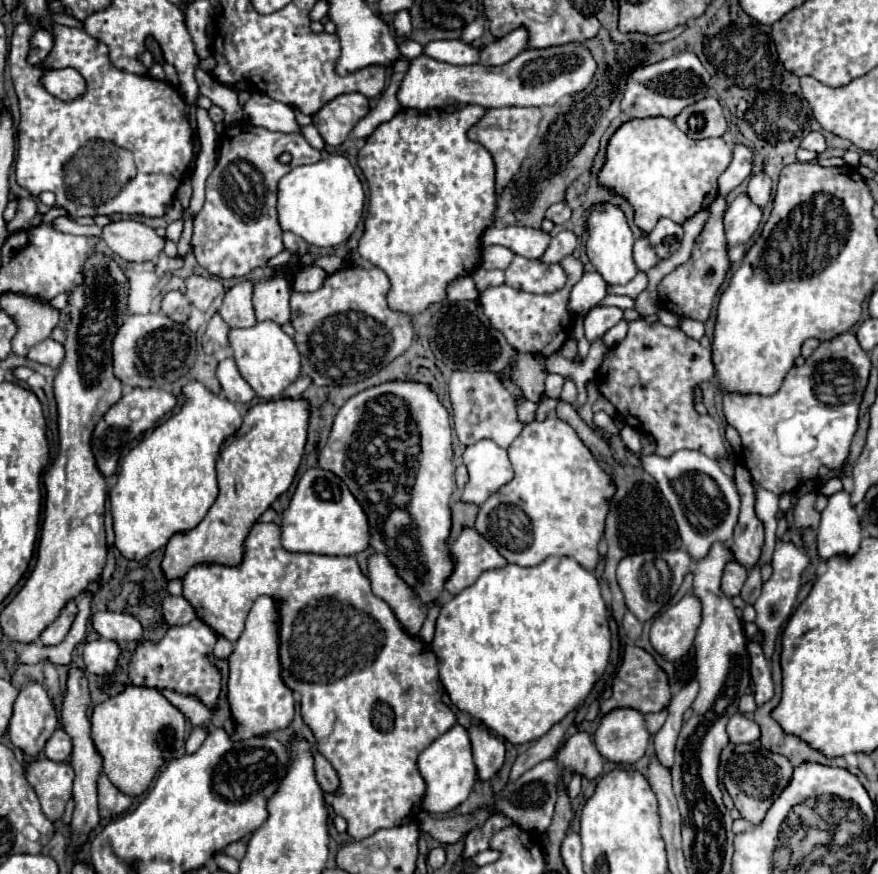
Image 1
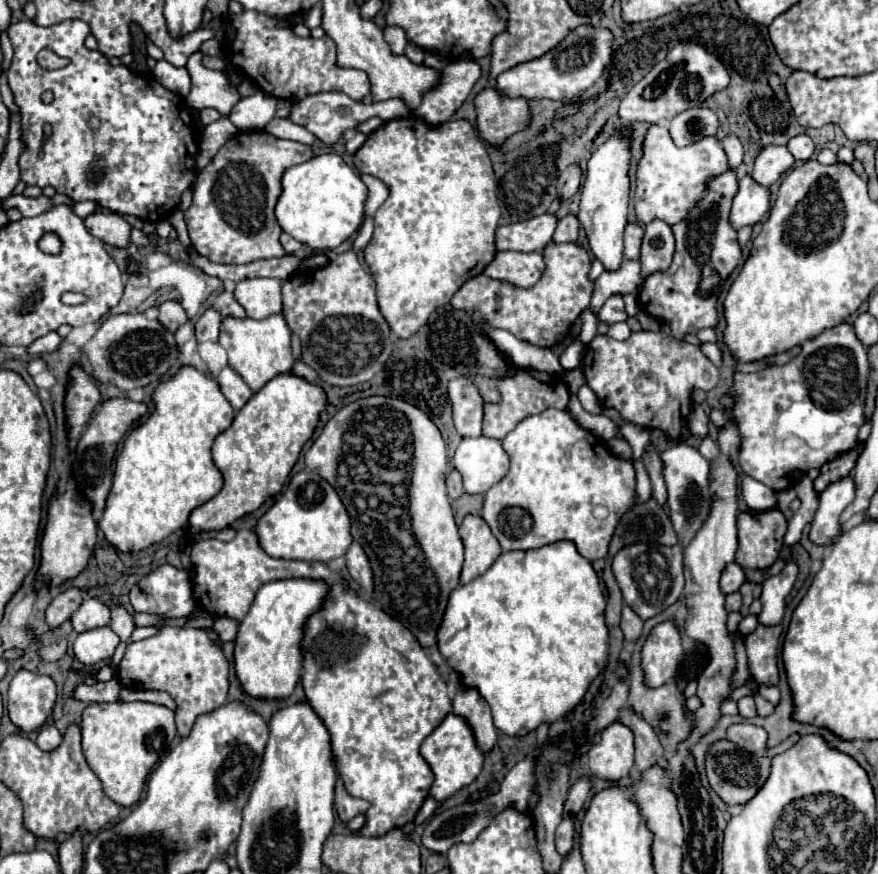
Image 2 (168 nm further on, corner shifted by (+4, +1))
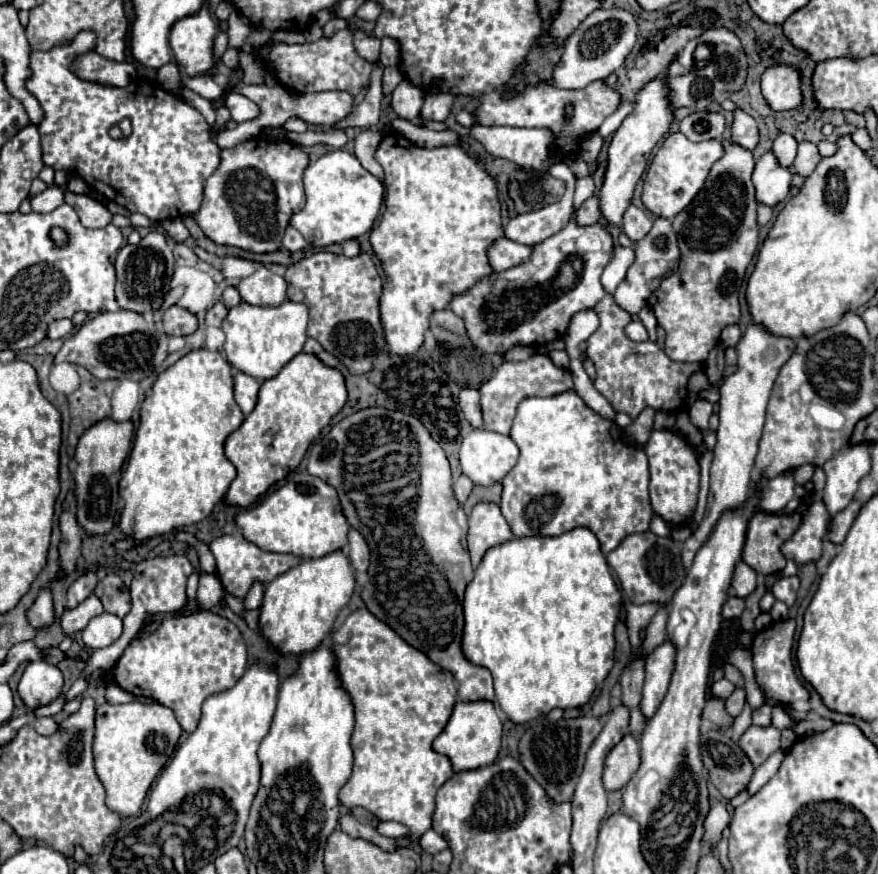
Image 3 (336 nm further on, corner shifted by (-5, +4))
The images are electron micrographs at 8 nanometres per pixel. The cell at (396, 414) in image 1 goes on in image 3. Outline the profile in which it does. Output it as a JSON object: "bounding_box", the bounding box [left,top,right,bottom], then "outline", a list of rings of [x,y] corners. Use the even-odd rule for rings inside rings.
{"bounding_box":[308,406,494,702],"outline":[[[380,406],[358,410],[338,422],[322,440],[312,444],[308,450],[308,472],[338,490],[348,524],[356,528],[370,546],[370,568],[362,584],[366,608],[440,668],[450,670],[458,682],[458,698],[462,702],[494,702],[490,672],[468,662],[460,648],[464,626],[462,598],[466,584],[474,576],[466,542],[468,522],[452,492],[448,456],[432,434],[428,434],[428,428],[416,416],[400,410],[384,410]]]}

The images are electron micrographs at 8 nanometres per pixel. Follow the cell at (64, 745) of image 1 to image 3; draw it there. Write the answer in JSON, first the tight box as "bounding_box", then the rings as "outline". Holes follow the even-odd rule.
{"bounding_box":[34,718,58,736],"outline":[[[36,718],[34,720],[34,730],[42,736],[52,736],[58,730],[58,724],[52,718]]]}

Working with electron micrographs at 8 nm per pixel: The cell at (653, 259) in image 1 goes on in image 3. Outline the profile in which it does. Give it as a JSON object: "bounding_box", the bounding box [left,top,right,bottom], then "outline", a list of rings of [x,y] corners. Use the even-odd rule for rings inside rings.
{"bounding_box":[622,206,652,242],"outline":[[[630,206],[624,212],[624,226],[622,226],[622,230],[624,230],[624,234],[632,242],[638,242],[640,238],[644,238],[650,232],[650,228],[652,228],[650,218],[642,210],[638,210],[636,206]]]}

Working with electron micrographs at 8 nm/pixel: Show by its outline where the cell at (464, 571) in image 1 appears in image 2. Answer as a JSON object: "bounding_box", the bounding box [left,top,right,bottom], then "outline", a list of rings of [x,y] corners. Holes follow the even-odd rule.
{"bounding_box":[459,515,501,583],"outline":[[[467,515],[459,525],[459,533],[465,545],[461,583],[467,583],[491,567],[491,561],[501,553],[501,545],[481,515]]]}

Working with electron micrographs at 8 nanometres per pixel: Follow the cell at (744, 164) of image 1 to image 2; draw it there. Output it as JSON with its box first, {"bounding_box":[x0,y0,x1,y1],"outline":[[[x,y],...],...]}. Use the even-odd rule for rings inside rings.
{"bounding_box":[721,135,743,169],"outline":[[[727,135],[721,143],[723,143],[723,149],[725,149],[727,157],[729,157],[729,167],[731,169],[739,167],[741,161],[743,161],[743,145],[741,145],[739,137],[737,135]]]}

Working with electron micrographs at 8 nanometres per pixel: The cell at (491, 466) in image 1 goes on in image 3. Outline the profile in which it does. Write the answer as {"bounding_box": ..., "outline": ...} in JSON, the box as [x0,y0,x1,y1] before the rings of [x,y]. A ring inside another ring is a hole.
{"bounding_box":[460,430,518,486],"outline":[[[472,430],[460,448],[462,472],[478,486],[492,486],[500,482],[518,460],[518,446],[510,436]]]}

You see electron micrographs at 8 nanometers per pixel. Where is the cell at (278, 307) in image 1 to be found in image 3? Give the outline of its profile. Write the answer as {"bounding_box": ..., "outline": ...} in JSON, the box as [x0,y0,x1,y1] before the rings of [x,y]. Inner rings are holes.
{"bounding_box":[238,266,286,306],"outline":[[[260,266],[254,274],[242,278],[238,292],[252,306],[280,306],[286,300],[286,280]]]}

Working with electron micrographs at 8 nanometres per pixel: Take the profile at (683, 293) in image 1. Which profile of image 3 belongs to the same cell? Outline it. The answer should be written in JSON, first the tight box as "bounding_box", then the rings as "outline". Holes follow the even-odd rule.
{"bounding_box":[648,142,758,362],"outline":[[[724,142],[724,148],[726,148],[724,156],[712,166],[702,190],[696,194],[690,206],[682,210],[672,222],[682,252],[678,272],[664,278],[648,298],[648,306],[656,314],[658,324],[666,330],[664,350],[668,358],[678,362],[704,362],[708,352],[718,344],[722,328],[736,324],[740,320],[740,304],[736,288],[740,288],[744,272],[758,248],[758,224],[756,224],[758,202],[754,198],[754,186],[750,180],[754,170],[752,152],[730,142]]]}

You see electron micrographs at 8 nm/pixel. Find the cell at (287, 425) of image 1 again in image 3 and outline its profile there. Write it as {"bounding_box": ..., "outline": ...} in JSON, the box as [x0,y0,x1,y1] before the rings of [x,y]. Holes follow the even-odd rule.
{"bounding_box":[224,352,346,508],"outline":[[[300,352],[298,356],[294,356],[282,370],[278,376],[274,376],[272,380],[266,380],[260,388],[260,396],[258,396],[258,404],[256,408],[246,416],[246,420],[242,422],[242,426],[238,430],[234,430],[224,444],[226,450],[226,458],[236,466],[238,476],[234,478],[234,482],[230,484],[228,492],[226,492],[226,504],[230,506],[240,506],[240,508],[248,508],[252,502],[256,502],[270,486],[274,486],[276,482],[284,480],[304,458],[308,446],[320,436],[322,428],[330,424],[332,416],[340,412],[340,408],[346,404],[346,386],[344,386],[344,378],[338,370],[324,366],[314,354],[304,354]]]}

